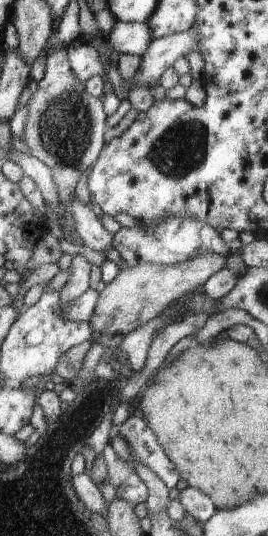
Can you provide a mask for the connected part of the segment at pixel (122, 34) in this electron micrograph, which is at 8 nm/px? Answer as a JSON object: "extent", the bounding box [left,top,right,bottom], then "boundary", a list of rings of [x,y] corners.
{"extent":[108,22,152,57],"boundary":[[[118,22],[112,27],[108,41],[120,54],[142,57],[152,43],[152,31],[147,22]]]}

